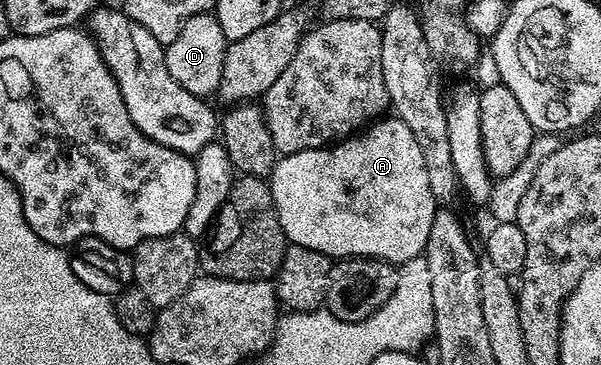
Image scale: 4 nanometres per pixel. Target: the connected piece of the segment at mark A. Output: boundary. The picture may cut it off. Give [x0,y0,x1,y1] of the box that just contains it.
[270,117,438,265]

